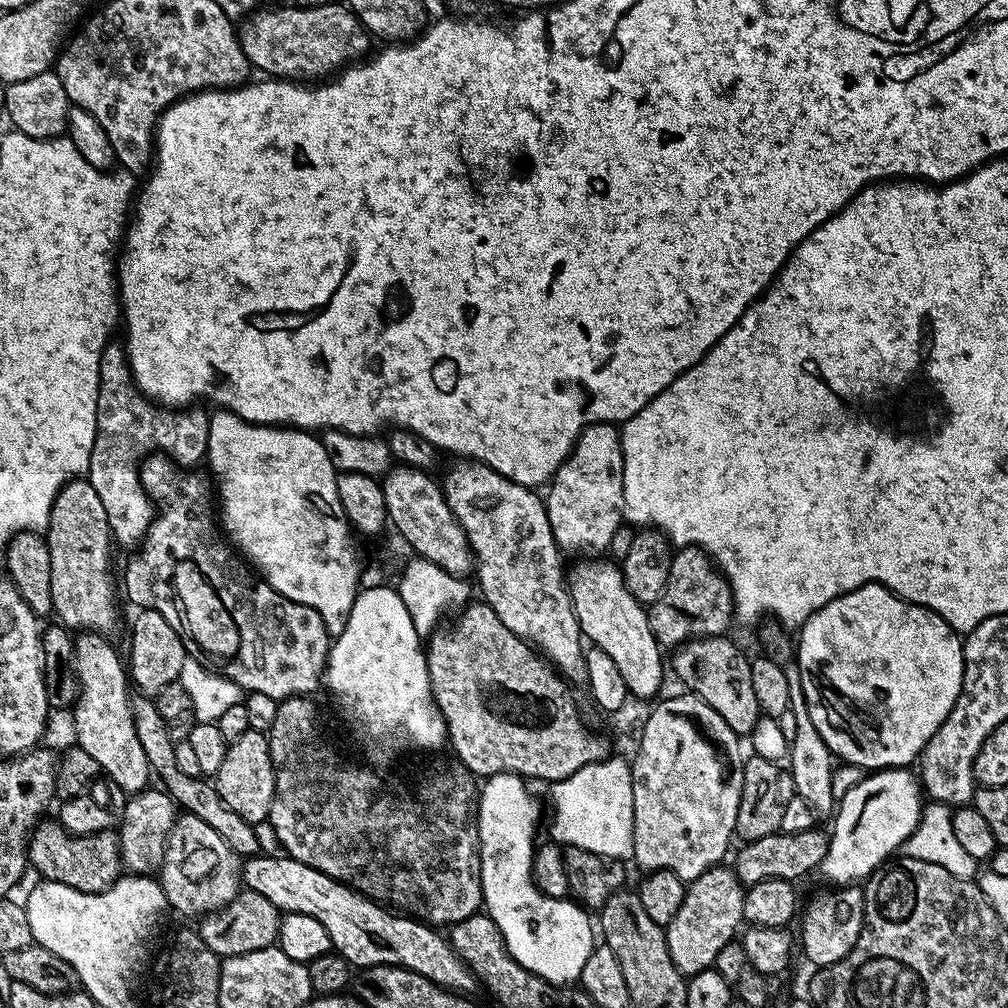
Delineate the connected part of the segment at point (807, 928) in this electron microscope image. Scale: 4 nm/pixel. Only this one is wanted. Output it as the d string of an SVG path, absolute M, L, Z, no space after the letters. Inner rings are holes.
M836 886L832 892L820 892L816 900L808 904L808 909L803 909L800 924L800 936L798 932L798 944L804 947L804 956L812 966L833 964L846 954L858 942L858 934L864 925L864 893L856 886ZM804 916L804 921L803 920Z

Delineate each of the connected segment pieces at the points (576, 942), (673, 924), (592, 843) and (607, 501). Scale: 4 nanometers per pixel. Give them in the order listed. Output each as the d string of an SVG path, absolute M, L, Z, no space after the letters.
M503 772L497 776L487 777L479 789L476 821L478 822L478 830L480 831L480 881L482 882L482 894L484 895L483 907L486 909L486 915L496 923L498 930L502 932L502 938L504 939L504 945L508 947L508 953L519 964L526 966L526 970L530 970L538 978L542 978L546 982L557 986L572 986L579 981L582 974L582 966L586 966L586 958L590 958L590 954L592 953L594 947L594 939L592 940L592 932L594 936L594 924L593 921L592 924L588 921L589 913L579 903L573 902L568 898L559 900L558 898L550 898L546 894L542 894L540 887L536 885L536 881L532 879L532 857L534 855L534 843L532 844L532 839L536 836L536 804L532 801L532 796L528 793L527 786L529 787L525 777L516 776L512 772Z
M724 867L708 868L697 880L691 881L685 887L684 901L682 906L678 906L678 914L674 914L674 918L666 925L670 958L674 958L674 966L678 966L685 978L694 977L713 967L718 950L729 944L745 923L745 885L741 884L731 867Z
M616 754L590 766L582 766L570 778L555 781L552 788L553 841L570 848L590 850L612 860L631 857L634 846L634 794L632 766Z
M592 424L582 429L571 454L547 485L546 503L561 553L607 553L610 538L614 538L624 520L624 451L617 425Z

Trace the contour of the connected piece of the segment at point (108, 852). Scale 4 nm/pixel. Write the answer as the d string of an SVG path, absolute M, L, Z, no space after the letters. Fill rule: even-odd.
M41 819L28 839L28 862L45 880L62 882L79 892L105 892L112 887L122 875L122 861L120 858L120 838L115 831L91 832L88 836L75 836L73 832L67 832L55 819Z

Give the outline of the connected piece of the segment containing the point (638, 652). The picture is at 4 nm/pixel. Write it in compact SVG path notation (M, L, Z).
M590 558L588 562L576 566L567 573L566 583L569 592L572 594L572 605L576 611L576 617L580 623L581 633L595 647L606 650L610 658L614 658L614 663L618 665L618 670L622 674L622 679L626 682L629 693L640 700L647 696L652 696L660 688L660 683L664 680L664 668L666 672L666 660L663 660L662 649L659 642L654 638L650 630L650 622L645 605L640 604L630 594L630 590L624 584L623 571L611 559L608 558Z

